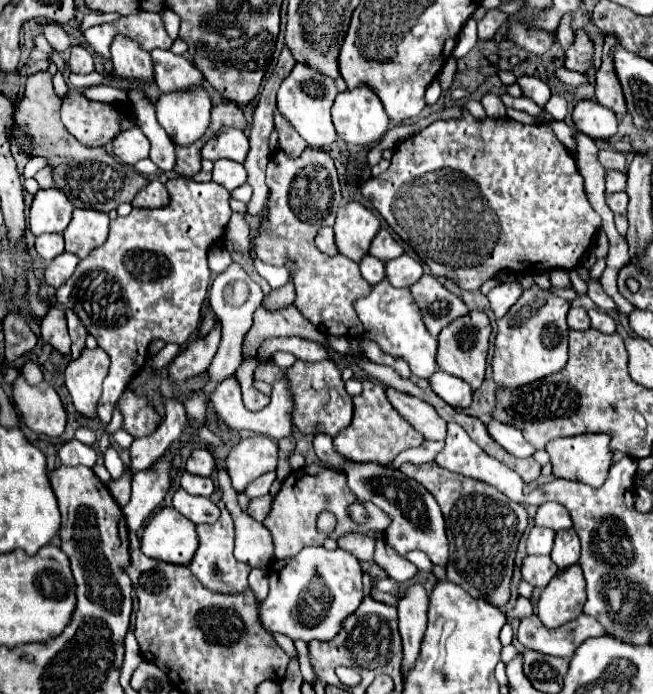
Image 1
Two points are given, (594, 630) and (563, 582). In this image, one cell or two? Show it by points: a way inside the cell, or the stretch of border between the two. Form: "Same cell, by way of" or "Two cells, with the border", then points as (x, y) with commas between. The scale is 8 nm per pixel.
Two cells, with the border (536, 611), (542, 623), (551, 630), (557, 629), (583, 614)

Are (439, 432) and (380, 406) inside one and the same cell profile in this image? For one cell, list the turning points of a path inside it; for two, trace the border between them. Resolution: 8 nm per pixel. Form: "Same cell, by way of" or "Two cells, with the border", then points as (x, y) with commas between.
Two cells, with the border (385, 388), (391, 406), (404, 419), (407, 419), (408, 423), (416, 431), (422, 433), (425, 440)

